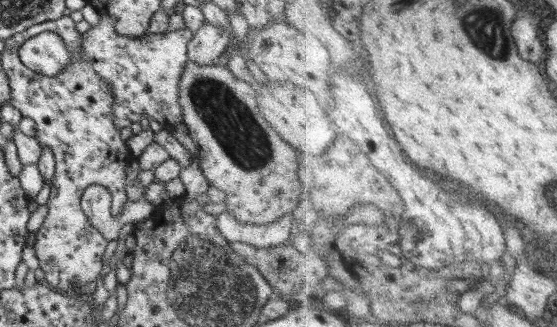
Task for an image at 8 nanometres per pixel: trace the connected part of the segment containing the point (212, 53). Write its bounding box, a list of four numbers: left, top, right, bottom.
[186,20,230,65]

